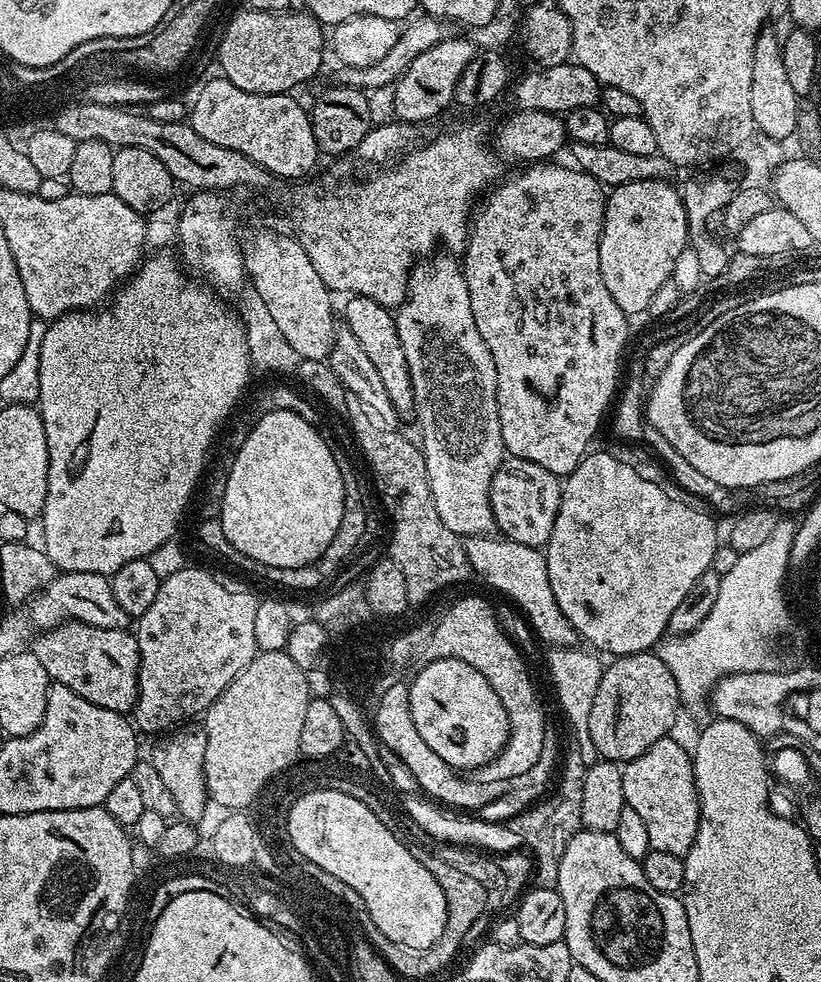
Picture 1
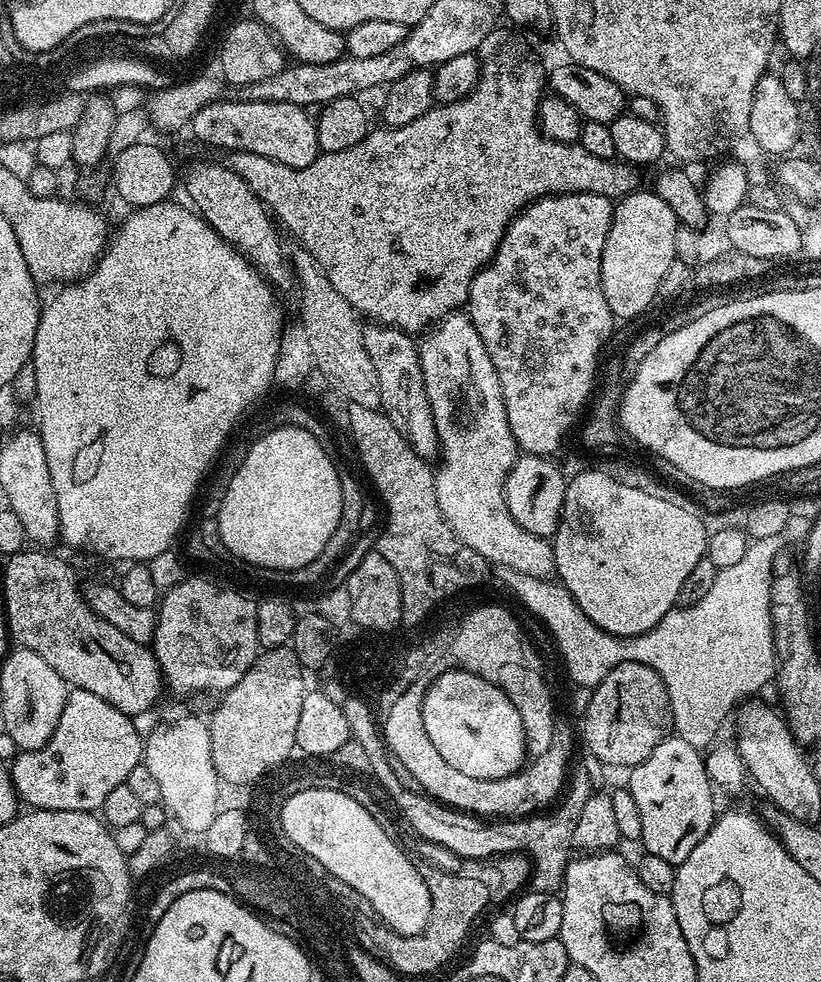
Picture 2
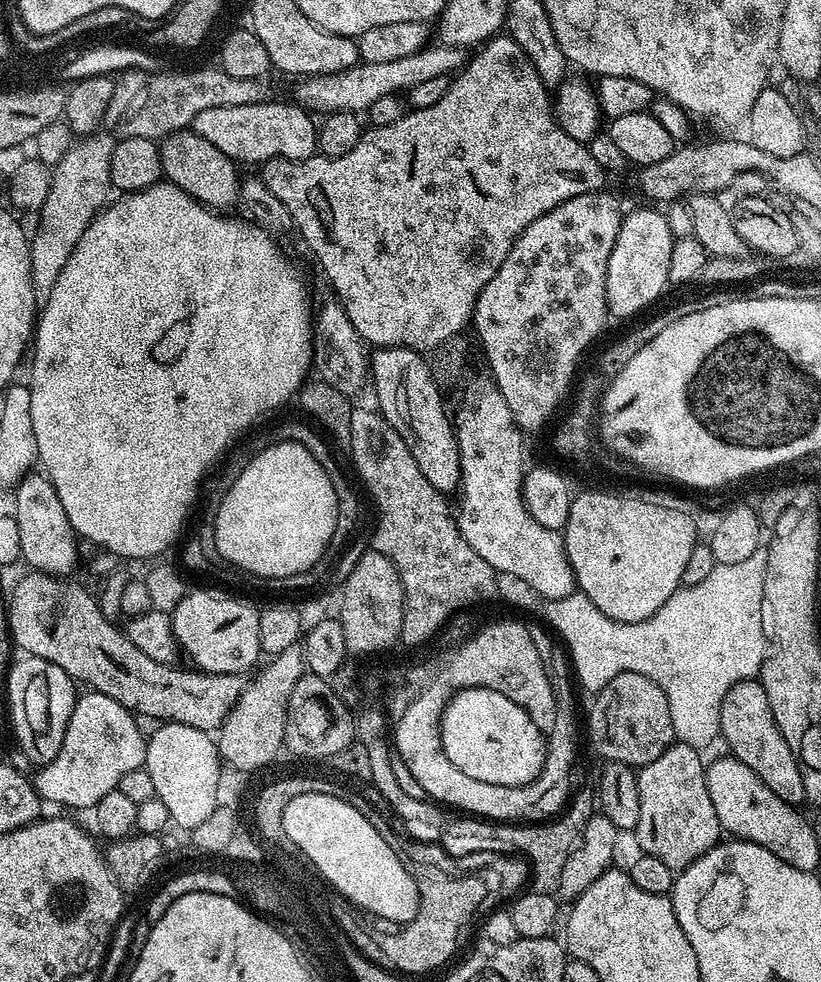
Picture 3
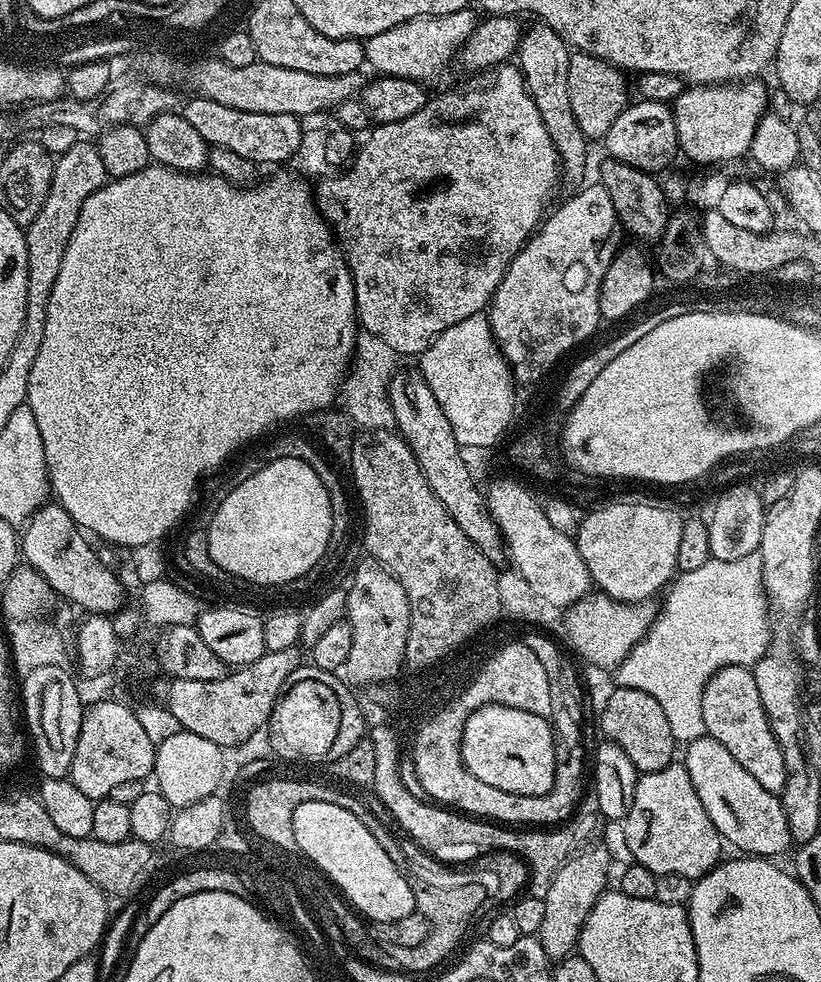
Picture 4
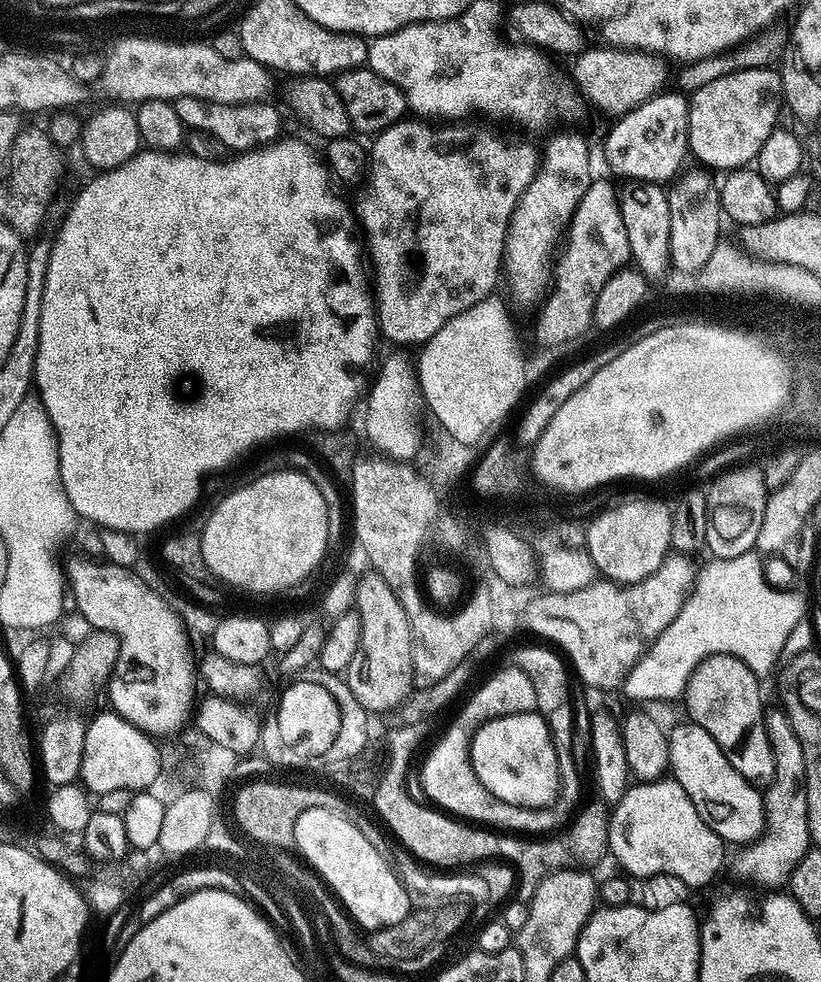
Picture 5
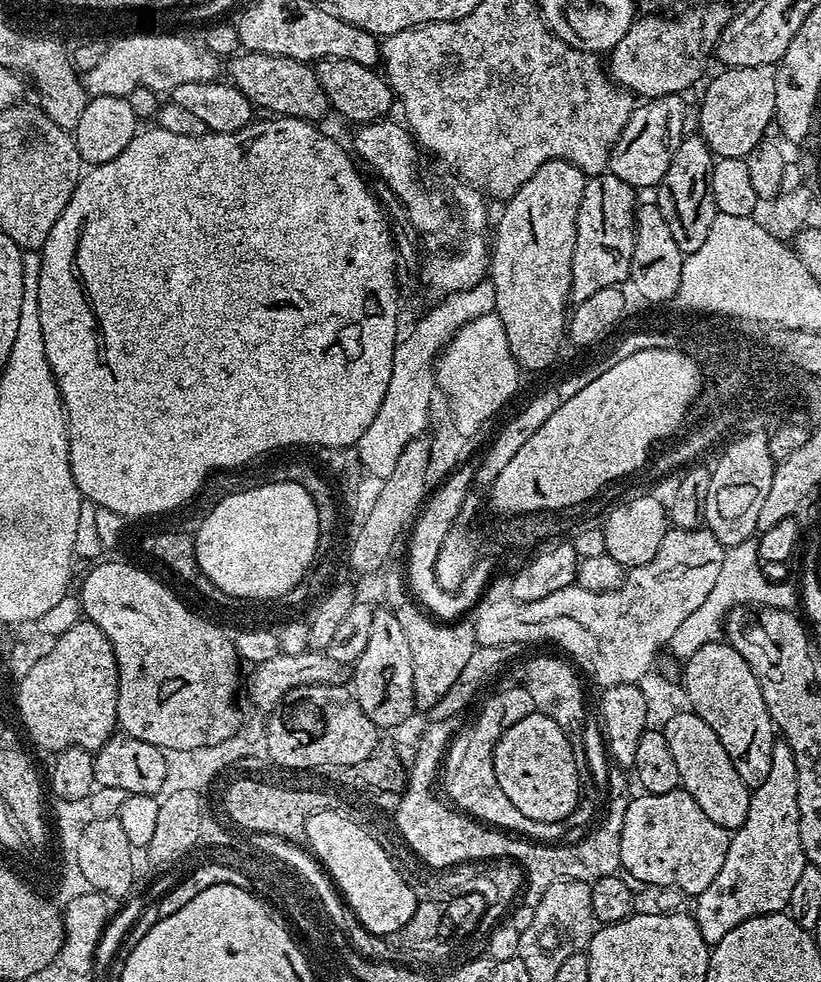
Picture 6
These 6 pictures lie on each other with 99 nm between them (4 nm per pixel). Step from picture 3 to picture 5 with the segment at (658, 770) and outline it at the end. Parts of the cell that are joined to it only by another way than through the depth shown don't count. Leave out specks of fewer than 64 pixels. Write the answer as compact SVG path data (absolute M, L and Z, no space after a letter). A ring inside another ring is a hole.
M661 778L633 783L612 808L611 859L625 868L629 877L673 876L682 878L692 890L704 888L724 864L724 839L698 814L694 802L677 780Z

